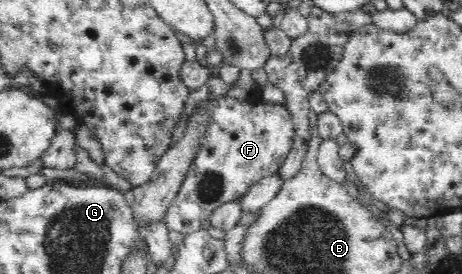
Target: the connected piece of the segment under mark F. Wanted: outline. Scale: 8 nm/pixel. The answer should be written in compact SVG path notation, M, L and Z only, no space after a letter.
M250 95L249 99L243 101L228 96L214 99L211 106L213 106L213 113L204 144L163 219L172 232L188 235L202 229L202 221L210 220L212 212L220 207L220 204L243 197L258 180L278 172L292 148L294 125L290 113L283 104L266 103L260 97Z

